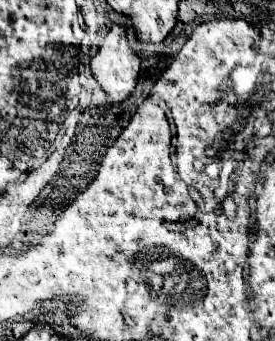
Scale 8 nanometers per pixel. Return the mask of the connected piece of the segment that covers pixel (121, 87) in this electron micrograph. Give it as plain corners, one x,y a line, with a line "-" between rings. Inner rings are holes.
114,24
108,30
96,56
90,60
90,66
98,84
106,90
110,104
118,104
134,92
140,56
130,48
124,26

